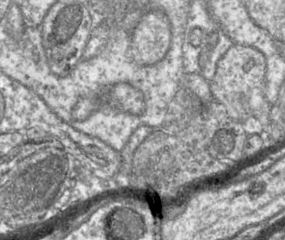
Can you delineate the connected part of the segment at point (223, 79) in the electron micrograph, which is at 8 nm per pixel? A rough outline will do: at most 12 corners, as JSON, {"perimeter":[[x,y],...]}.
{"perimeter":[[233,44],[210,81],[228,116],[251,116],[249,97],[265,94],[266,60]]}

